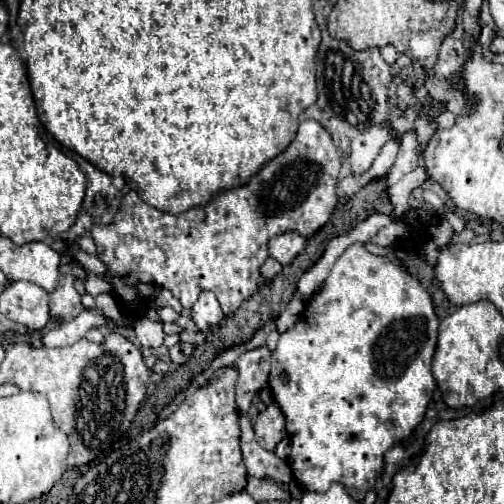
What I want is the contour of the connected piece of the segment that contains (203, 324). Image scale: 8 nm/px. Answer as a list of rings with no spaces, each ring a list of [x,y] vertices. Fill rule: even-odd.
[[[202,291],[198,301],[192,307],[192,321],[196,323],[196,327],[200,331],[208,331],[208,329],[216,329],[224,319],[222,307],[218,303],[218,299],[214,297],[212,291]]]

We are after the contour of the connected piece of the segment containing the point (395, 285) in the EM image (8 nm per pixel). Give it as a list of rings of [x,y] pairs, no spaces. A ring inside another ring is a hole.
[[[352,243],[338,257],[330,275],[326,277],[320,293],[308,301],[298,325],[294,325],[292,329],[288,329],[286,333],[280,335],[280,341],[272,353],[272,393],[286,415],[285,427],[288,437],[290,437],[290,445],[292,445],[288,465],[290,465],[294,477],[298,479],[298,483],[306,491],[324,493],[330,487],[330,483],[342,483],[346,487],[346,491],[350,493],[350,497],[354,497],[356,501],[362,501],[366,497],[366,493],[376,485],[376,479],[382,475],[382,469],[384,469],[384,453],[396,443],[403,443],[412,435],[414,429],[422,423],[426,407],[432,399],[432,391],[436,387],[436,381],[434,381],[432,371],[430,371],[430,361],[432,361],[432,355],[436,349],[438,323],[440,321],[436,317],[430,293],[410,273],[406,273],[404,269],[394,265],[388,255],[372,255],[364,243]],[[282,373],[288,375],[286,381],[280,379]]]

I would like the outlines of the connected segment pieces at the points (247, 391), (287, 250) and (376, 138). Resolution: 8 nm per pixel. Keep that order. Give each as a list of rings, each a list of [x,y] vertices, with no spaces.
[[[258,347],[244,353],[236,361],[238,383],[236,383],[236,411],[246,413],[256,391],[266,387],[270,371],[270,351],[268,347]]]
[[[282,233],[274,239],[270,239],[268,247],[270,247],[270,255],[280,261],[282,265],[288,265],[298,253],[304,251],[306,239],[300,233]]]
[[[374,125],[368,131],[364,131],[362,135],[358,135],[352,141],[352,153],[350,153],[350,165],[352,175],[362,175],[370,169],[374,157],[378,155],[378,151],[382,149],[382,145],[390,139],[394,139],[396,131],[388,125]]]

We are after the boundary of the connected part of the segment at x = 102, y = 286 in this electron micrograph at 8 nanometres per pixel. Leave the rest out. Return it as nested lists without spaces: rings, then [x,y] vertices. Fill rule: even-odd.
[[[88,273],[88,279],[86,279],[86,291],[90,293],[90,295],[100,295],[100,293],[108,293],[112,287],[110,287],[110,283],[106,281],[106,279],[100,279],[100,277],[96,277],[94,273]]]

